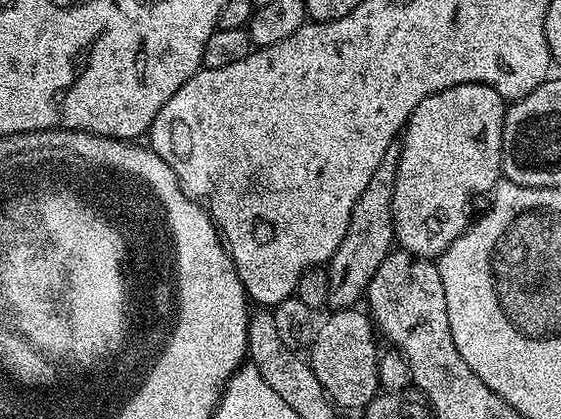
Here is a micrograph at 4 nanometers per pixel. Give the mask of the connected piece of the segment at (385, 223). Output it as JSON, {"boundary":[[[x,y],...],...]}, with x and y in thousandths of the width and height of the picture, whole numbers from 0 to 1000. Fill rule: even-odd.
{"boundary":[[[709,341],[686,358],[686,377],[679,377],[679,396],[665,406],[665,425],[658,425],[651,453],[643,453],[643,473],[629,492],[629,511],[622,520],[622,549],[601,587],[581,632],[586,683],[583,714],[599,737],[631,735],[649,714],[665,654],[672,654],[672,635],[686,625],[686,616],[706,580],[704,532],[701,530],[701,444],[708,434],[708,396],[715,353]]]}

